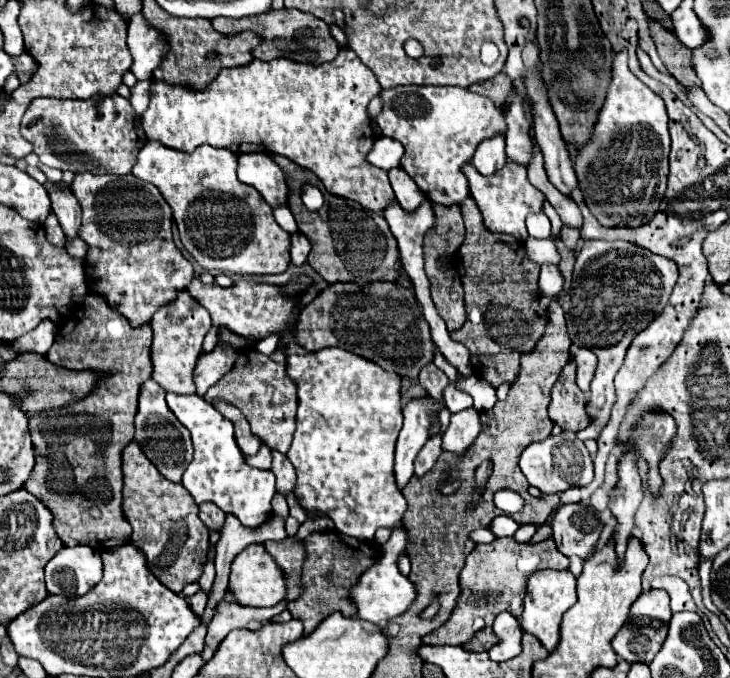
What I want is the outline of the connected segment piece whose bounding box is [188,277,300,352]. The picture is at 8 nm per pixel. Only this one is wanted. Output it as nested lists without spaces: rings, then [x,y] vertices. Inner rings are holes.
[[[198,277],[192,279],[188,293],[204,307],[208,309],[212,317],[212,326],[204,338],[203,351],[210,352],[217,344],[217,333],[220,327],[226,327],[234,335],[246,337],[246,339],[264,339],[268,335],[284,335],[284,331],[296,327],[296,309],[300,307],[300,293],[284,295],[284,289],[280,285],[268,285],[268,283],[256,283],[250,279],[240,279],[232,287],[208,287],[202,285]]]

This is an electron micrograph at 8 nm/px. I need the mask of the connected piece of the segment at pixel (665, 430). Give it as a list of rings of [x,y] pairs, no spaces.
[[[650,411],[644,415],[638,431],[632,437],[640,455],[650,465],[650,471],[648,471],[650,491],[658,491],[662,485],[662,477],[658,473],[658,463],[660,463],[662,455],[668,451],[674,433],[676,433],[676,425],[670,415],[660,413],[660,411]]]

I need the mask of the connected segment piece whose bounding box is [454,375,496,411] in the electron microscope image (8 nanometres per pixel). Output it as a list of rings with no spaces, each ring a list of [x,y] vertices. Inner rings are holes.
[[[476,375],[466,377],[466,379],[464,379],[464,377],[458,377],[458,381],[456,381],[454,385],[456,385],[460,391],[466,391],[466,393],[472,395],[474,407],[476,407],[478,411],[486,411],[486,409],[490,409],[490,407],[496,403],[496,389],[494,389],[490,383],[478,379]]]

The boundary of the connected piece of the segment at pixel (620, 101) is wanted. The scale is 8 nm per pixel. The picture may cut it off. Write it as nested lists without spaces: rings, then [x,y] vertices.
[[[622,51],[614,57],[612,83],[598,115],[594,137],[574,155],[574,171],[592,215],[606,227],[616,219],[626,219],[628,227],[648,223],[664,199],[668,153],[670,135],[664,101],[628,71],[628,55]]]

